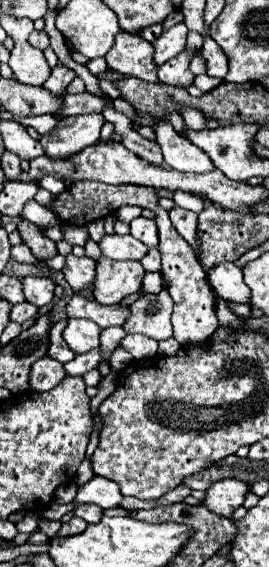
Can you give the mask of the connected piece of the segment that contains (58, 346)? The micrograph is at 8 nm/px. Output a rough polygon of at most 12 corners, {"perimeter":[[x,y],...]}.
{"perimeter":[[67,320],[53,324],[49,356],[61,364],[77,354],[61,336]]}

